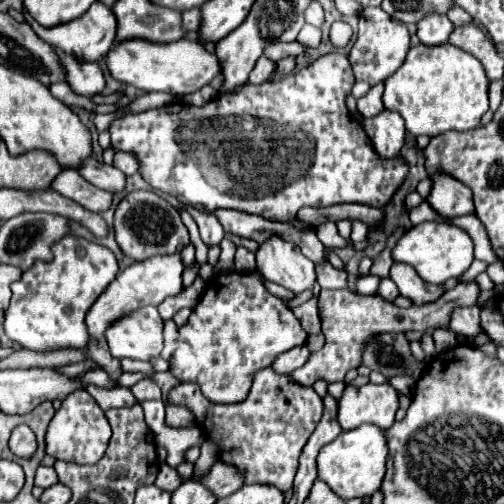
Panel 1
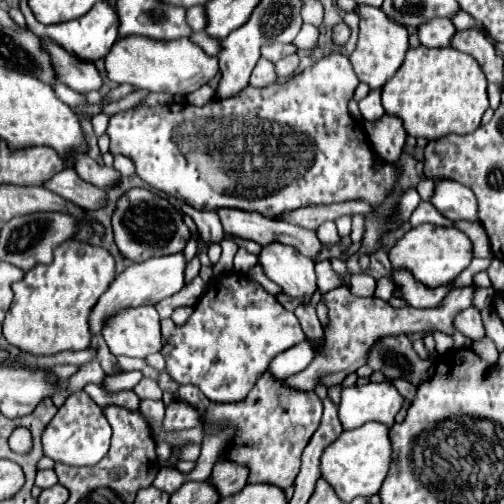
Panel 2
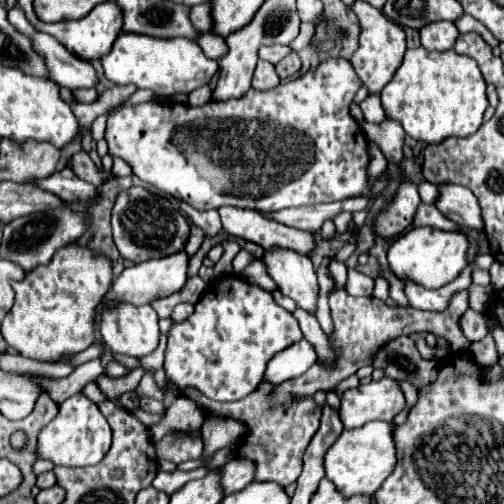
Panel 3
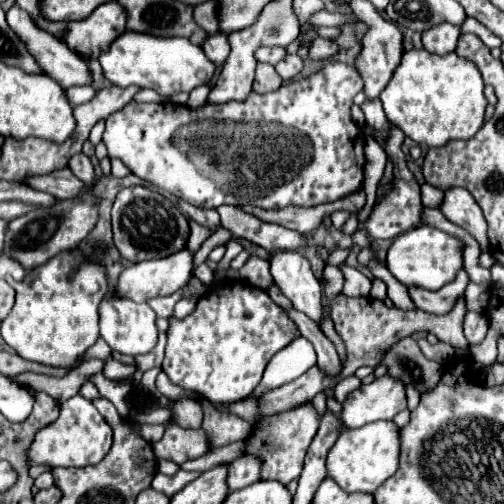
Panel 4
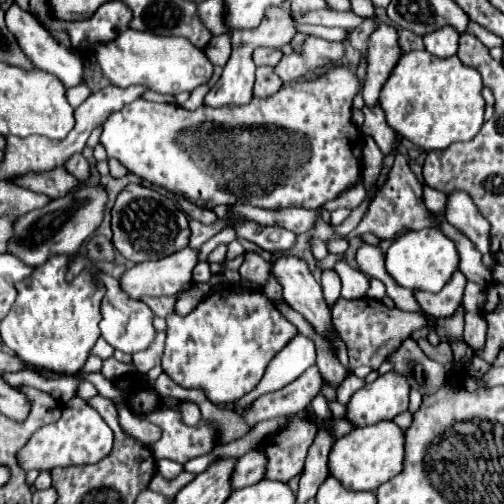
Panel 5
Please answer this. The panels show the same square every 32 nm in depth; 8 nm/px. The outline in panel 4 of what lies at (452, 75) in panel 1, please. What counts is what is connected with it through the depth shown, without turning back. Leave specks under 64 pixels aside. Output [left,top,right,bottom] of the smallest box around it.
[380,48,488,146]

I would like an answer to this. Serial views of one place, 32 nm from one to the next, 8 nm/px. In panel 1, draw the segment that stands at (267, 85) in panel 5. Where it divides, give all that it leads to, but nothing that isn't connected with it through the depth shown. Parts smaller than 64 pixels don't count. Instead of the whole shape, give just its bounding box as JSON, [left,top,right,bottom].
[250,56,276,84]

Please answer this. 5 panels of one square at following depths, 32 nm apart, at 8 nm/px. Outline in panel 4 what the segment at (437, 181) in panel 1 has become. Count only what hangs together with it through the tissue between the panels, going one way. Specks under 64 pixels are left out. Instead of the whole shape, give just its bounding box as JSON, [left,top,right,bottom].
[440,188,488,252]

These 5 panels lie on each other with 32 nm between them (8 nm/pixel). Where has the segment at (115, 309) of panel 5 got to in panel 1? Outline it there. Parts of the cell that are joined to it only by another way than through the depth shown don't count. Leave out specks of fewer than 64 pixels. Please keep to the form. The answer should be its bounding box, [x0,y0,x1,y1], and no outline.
[106,306,164,362]

